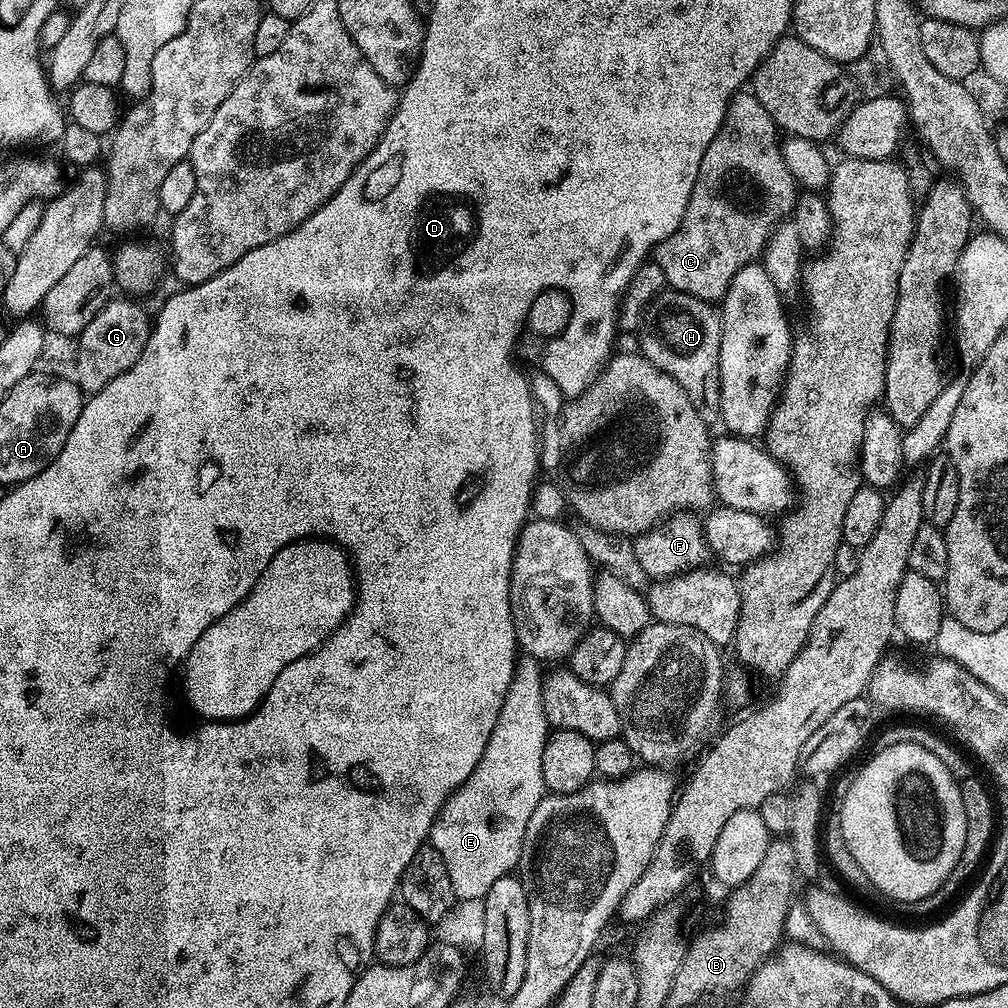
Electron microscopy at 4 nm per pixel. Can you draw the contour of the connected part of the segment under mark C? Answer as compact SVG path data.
M751 90L737 92L728 104L726 118L714 142L710 142L706 154L702 154L702 166L678 230L654 250L654 263L662 266L665 285L673 292L690 294L699 300L723 301L734 276L747 264L755 264L763 257L772 231L793 215L797 199L798 185L786 164L782 133L774 118L770 118L766 106L758 102Z

